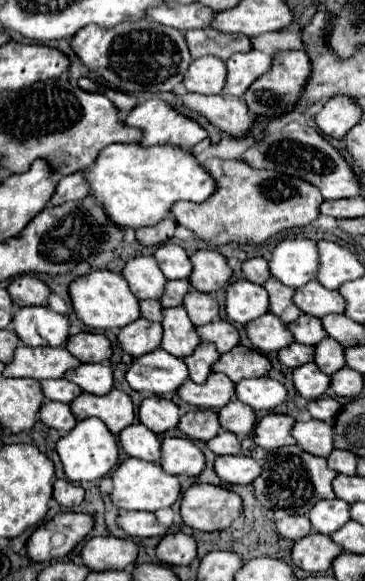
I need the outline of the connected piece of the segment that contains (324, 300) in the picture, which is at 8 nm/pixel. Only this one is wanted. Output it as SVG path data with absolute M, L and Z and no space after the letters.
M312 280L296 290L294 304L310 316L326 316L326 314L342 314L346 310L346 300L340 292L324 288L318 280Z

